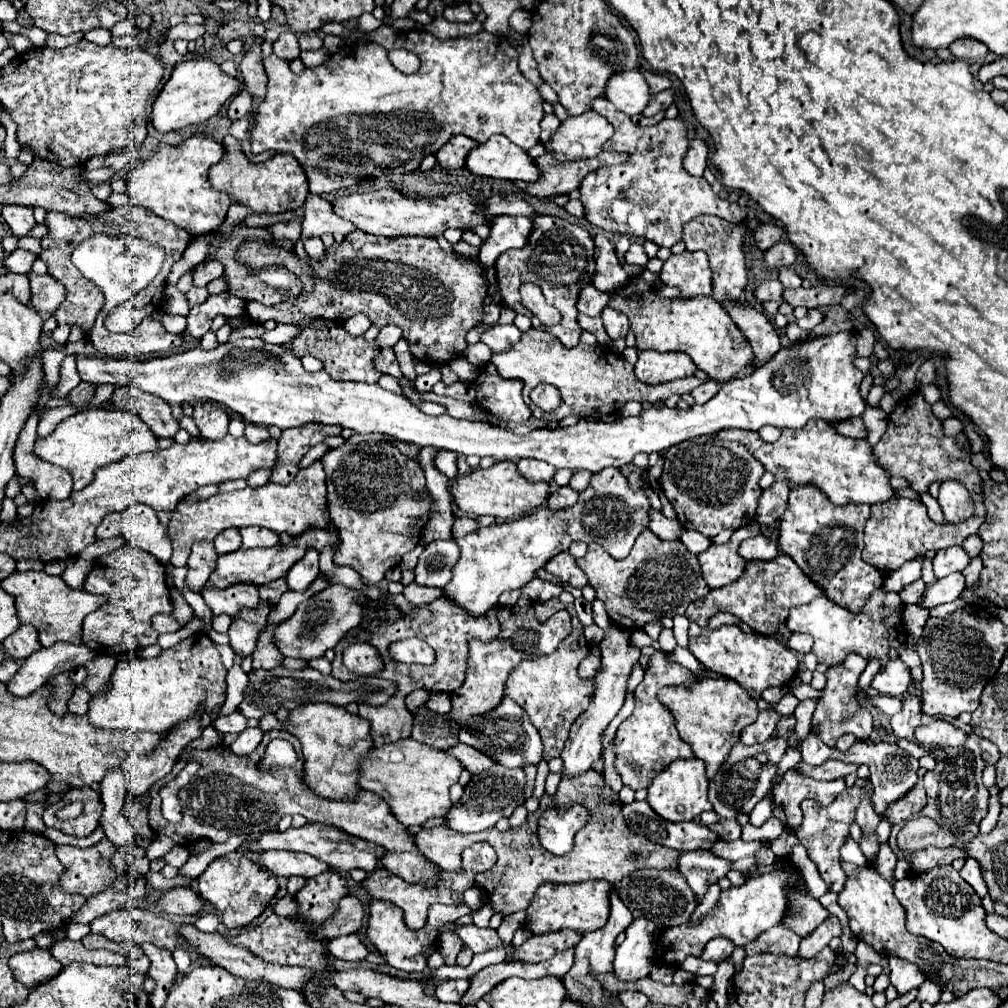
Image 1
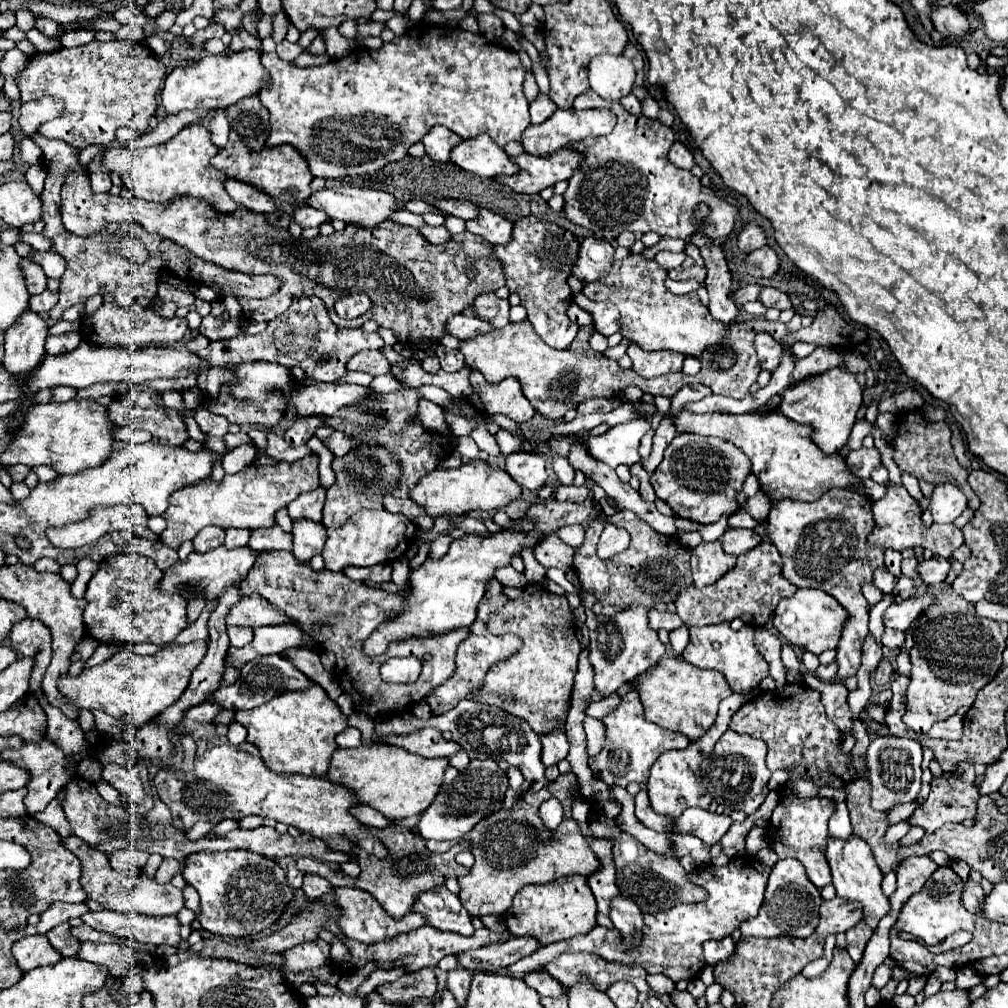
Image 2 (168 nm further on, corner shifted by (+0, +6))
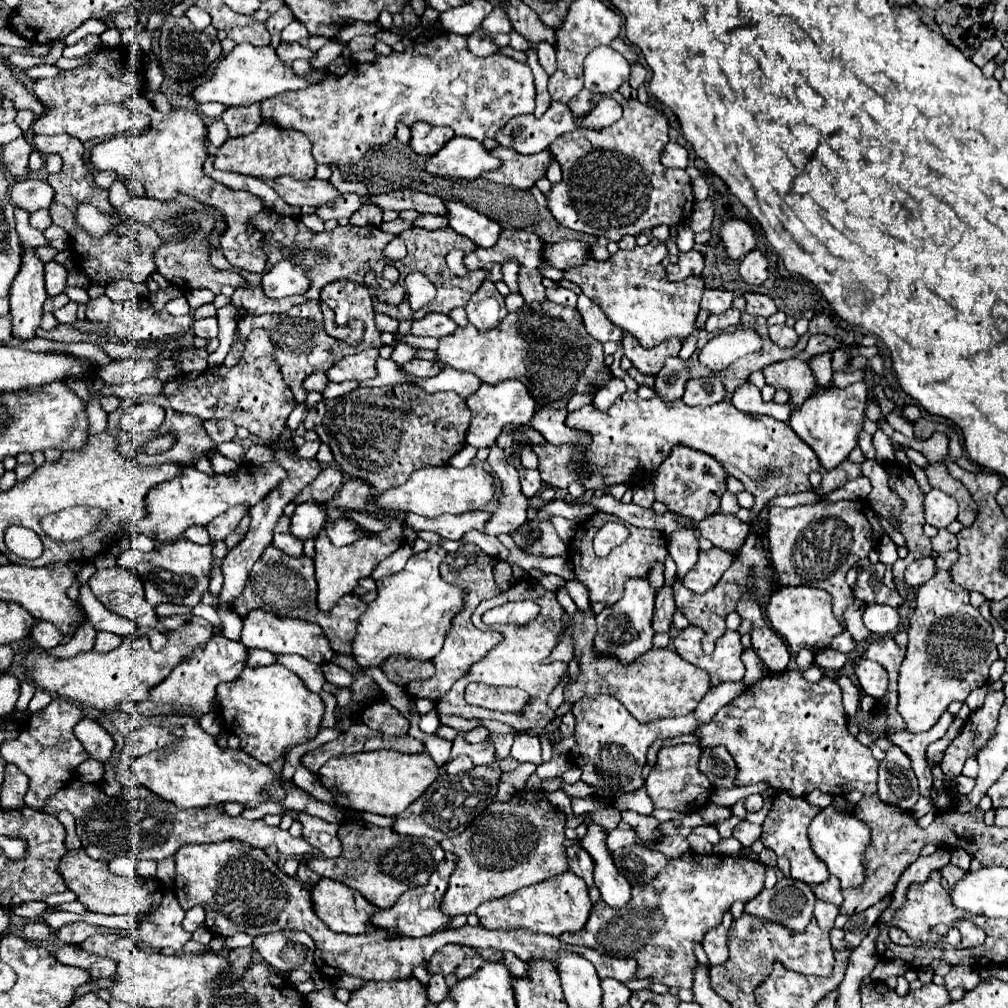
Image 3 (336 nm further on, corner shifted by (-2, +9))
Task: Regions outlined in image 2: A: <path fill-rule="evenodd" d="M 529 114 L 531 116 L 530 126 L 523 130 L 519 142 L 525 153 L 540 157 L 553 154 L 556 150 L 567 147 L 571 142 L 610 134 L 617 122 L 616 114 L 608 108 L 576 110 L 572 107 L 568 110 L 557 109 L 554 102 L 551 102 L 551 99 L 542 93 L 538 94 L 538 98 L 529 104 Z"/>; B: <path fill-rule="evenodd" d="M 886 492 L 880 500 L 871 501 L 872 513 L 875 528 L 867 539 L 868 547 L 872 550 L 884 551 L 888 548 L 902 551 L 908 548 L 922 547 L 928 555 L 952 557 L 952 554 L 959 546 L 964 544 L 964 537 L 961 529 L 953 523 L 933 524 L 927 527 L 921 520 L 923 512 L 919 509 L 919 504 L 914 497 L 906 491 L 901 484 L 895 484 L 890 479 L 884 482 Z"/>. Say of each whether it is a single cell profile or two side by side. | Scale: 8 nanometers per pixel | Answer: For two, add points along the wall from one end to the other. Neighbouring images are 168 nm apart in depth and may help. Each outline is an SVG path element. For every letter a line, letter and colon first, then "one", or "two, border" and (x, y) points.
A: two, border (557, 109), (544, 121), (534, 124), (530, 123)
B: one

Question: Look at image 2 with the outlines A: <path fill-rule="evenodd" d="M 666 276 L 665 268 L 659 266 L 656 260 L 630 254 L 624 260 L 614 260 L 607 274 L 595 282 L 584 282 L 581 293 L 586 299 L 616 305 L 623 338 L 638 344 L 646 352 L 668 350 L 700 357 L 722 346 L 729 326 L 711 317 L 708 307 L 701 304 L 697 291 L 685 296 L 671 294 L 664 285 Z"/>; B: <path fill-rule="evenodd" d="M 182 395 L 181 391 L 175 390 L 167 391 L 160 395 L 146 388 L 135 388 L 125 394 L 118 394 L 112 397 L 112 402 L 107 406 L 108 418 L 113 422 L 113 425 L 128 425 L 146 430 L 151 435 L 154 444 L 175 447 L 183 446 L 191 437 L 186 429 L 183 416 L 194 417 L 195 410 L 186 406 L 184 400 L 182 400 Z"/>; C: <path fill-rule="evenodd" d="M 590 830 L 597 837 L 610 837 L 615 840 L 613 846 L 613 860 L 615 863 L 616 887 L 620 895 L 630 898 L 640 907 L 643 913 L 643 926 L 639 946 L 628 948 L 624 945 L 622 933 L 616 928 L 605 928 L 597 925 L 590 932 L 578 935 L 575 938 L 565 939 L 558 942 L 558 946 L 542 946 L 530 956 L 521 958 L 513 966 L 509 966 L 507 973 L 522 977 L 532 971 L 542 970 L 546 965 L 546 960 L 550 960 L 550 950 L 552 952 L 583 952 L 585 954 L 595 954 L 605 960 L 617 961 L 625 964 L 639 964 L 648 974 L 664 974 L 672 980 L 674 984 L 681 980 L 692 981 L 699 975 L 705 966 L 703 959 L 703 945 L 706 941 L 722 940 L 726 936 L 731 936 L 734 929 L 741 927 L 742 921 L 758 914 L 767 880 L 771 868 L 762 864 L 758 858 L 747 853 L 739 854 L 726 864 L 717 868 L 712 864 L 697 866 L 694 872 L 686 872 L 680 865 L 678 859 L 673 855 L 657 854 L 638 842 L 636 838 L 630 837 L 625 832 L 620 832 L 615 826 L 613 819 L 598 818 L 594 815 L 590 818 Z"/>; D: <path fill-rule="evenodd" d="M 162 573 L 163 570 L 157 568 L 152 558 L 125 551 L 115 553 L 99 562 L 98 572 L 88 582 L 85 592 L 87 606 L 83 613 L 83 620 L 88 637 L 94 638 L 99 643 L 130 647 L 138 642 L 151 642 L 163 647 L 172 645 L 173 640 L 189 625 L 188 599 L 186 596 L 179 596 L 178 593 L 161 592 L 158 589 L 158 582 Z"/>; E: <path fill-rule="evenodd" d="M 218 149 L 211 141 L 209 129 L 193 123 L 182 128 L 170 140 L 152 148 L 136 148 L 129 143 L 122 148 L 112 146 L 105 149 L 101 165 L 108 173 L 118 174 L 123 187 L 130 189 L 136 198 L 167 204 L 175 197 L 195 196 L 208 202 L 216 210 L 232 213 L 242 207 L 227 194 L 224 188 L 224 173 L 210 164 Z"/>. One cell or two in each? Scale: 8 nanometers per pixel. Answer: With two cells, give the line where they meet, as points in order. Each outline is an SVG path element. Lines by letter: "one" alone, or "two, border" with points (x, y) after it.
A: one
B: two, border (161, 395), (161, 400), (168, 407), (175, 409), (183, 415)
C: two, border (687, 873), (686, 879), (706, 892), (703, 900), (678, 902), (661, 911), (643, 913)
D: one
E: one

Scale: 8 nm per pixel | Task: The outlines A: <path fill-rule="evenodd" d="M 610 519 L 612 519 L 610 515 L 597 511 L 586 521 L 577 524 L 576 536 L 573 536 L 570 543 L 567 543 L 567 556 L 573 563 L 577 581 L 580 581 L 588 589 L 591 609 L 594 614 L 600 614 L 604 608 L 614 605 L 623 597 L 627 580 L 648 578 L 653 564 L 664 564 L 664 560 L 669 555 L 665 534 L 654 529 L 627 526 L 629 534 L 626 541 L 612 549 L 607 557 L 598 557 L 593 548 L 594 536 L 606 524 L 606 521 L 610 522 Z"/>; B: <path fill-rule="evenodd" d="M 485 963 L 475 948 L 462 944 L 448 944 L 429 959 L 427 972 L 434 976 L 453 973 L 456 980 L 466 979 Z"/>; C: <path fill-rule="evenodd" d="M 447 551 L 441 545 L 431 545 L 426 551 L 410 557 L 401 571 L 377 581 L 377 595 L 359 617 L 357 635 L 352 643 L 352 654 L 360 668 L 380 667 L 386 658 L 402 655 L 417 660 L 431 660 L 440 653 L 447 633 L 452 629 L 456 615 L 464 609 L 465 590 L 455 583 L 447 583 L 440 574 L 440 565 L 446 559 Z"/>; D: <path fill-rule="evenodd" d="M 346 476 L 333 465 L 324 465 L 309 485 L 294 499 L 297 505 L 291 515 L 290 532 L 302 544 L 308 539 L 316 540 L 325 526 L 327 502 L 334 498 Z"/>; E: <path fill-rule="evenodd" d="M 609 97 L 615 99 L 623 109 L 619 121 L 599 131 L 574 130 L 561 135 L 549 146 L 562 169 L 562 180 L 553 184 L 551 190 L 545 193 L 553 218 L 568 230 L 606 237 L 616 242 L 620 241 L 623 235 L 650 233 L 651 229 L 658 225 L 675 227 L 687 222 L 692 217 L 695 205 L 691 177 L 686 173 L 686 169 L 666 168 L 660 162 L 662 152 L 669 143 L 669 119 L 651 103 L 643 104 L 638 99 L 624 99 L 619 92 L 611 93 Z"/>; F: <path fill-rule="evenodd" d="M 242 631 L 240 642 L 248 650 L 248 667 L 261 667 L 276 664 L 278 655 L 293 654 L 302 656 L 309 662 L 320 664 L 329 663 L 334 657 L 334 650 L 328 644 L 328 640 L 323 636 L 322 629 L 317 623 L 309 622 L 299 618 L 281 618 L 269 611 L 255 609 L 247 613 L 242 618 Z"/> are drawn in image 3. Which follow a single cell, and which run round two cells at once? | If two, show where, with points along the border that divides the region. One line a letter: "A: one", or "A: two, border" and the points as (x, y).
A: one
B: two, border (477, 954), (466, 957), (453, 970), (453, 973)
C: one
D: two, border (326, 504), (316, 500), (306, 500), (297, 506)
E: one
F: two, border (250, 649), (252, 647), (259, 647), (271, 650), (275, 654)

